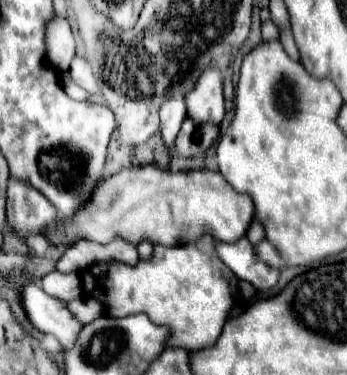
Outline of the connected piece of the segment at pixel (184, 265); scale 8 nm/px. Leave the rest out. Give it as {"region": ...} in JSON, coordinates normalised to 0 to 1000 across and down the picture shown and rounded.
{"region":[[[605,629],[576,635],[559,651],[530,651],[507,661],[478,661],[478,656],[450,656],[444,683],[432,693],[403,693],[392,709],[363,709],[363,704],[317,704],[305,725],[305,789],[294,795],[300,827],[311,843],[346,848],[346,843],[375,843],[375,837],[421,837],[444,864],[484,869],[496,896],[484,907],[484,923],[519,923],[542,933],[576,933],[611,923],[640,885],[640,869],[651,859],[651,843],[663,832],[671,811],[686,813],[700,797],[686,797],[689,768],[677,731],[663,725],[617,677],[622,640]]]}

